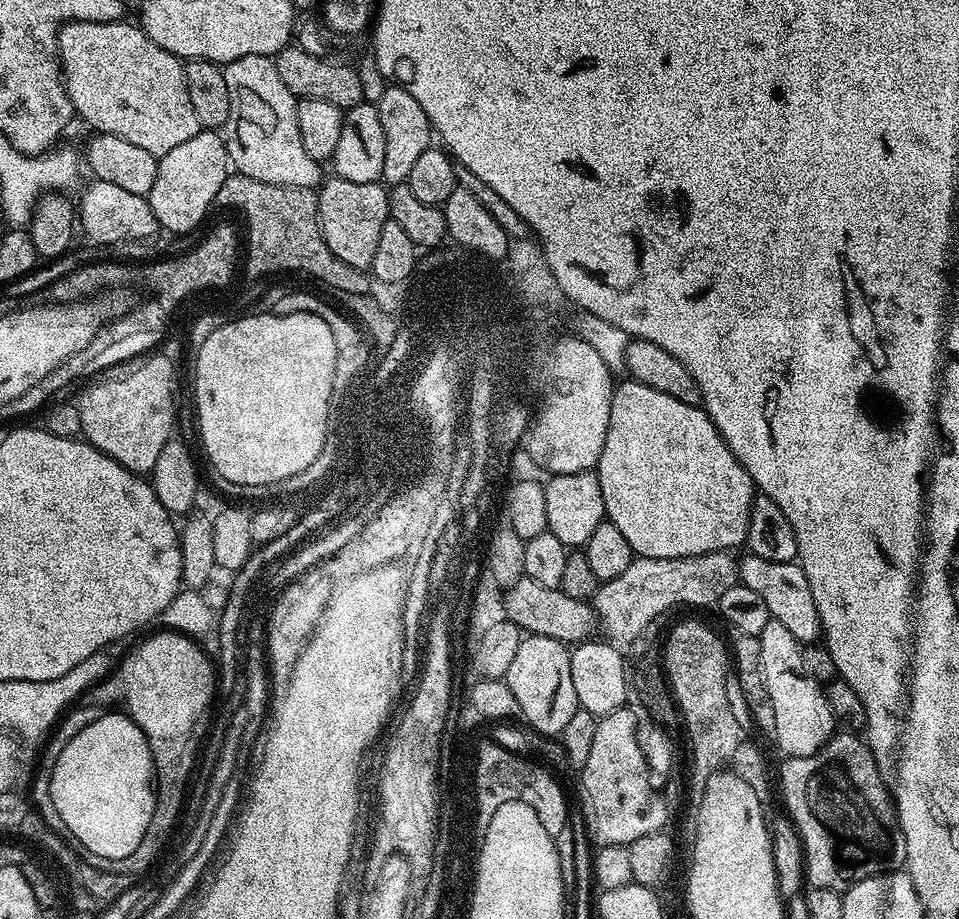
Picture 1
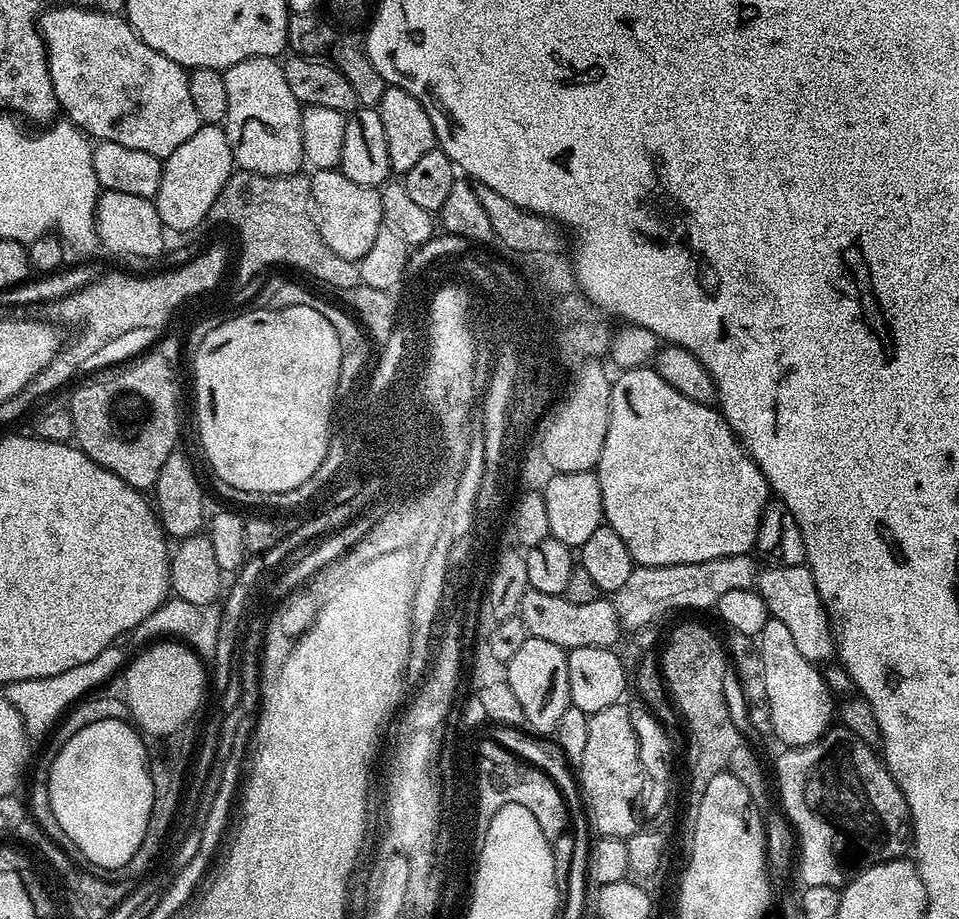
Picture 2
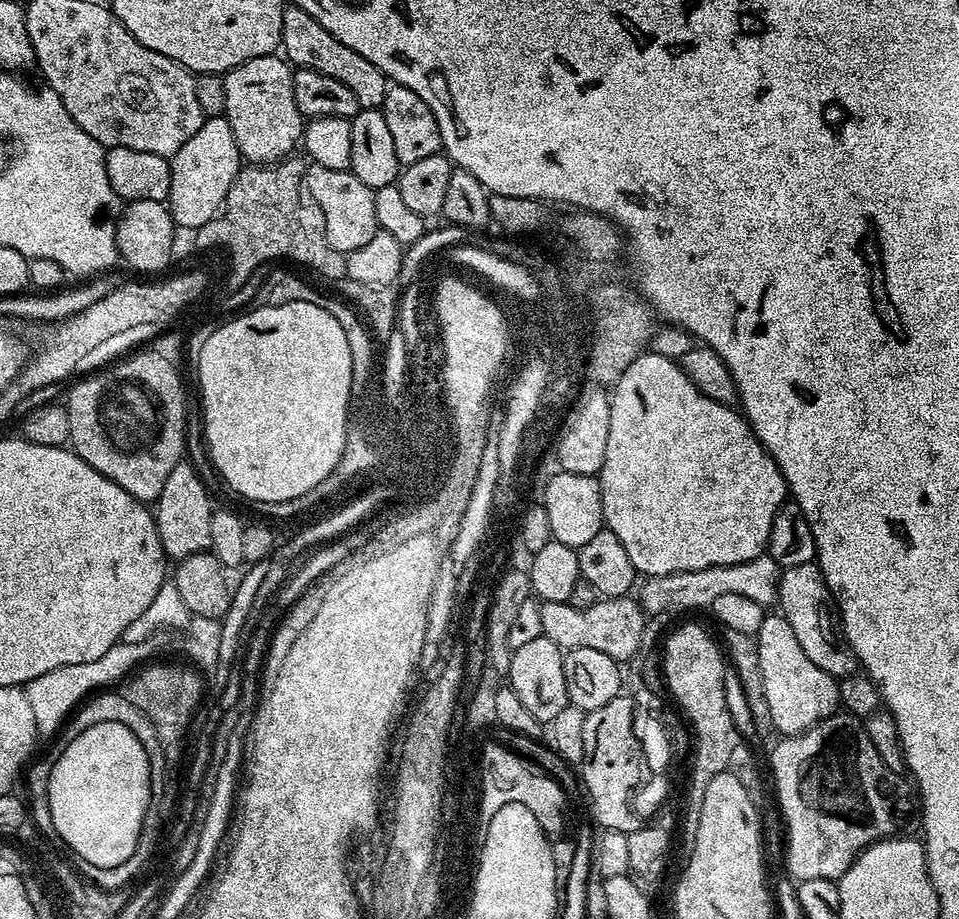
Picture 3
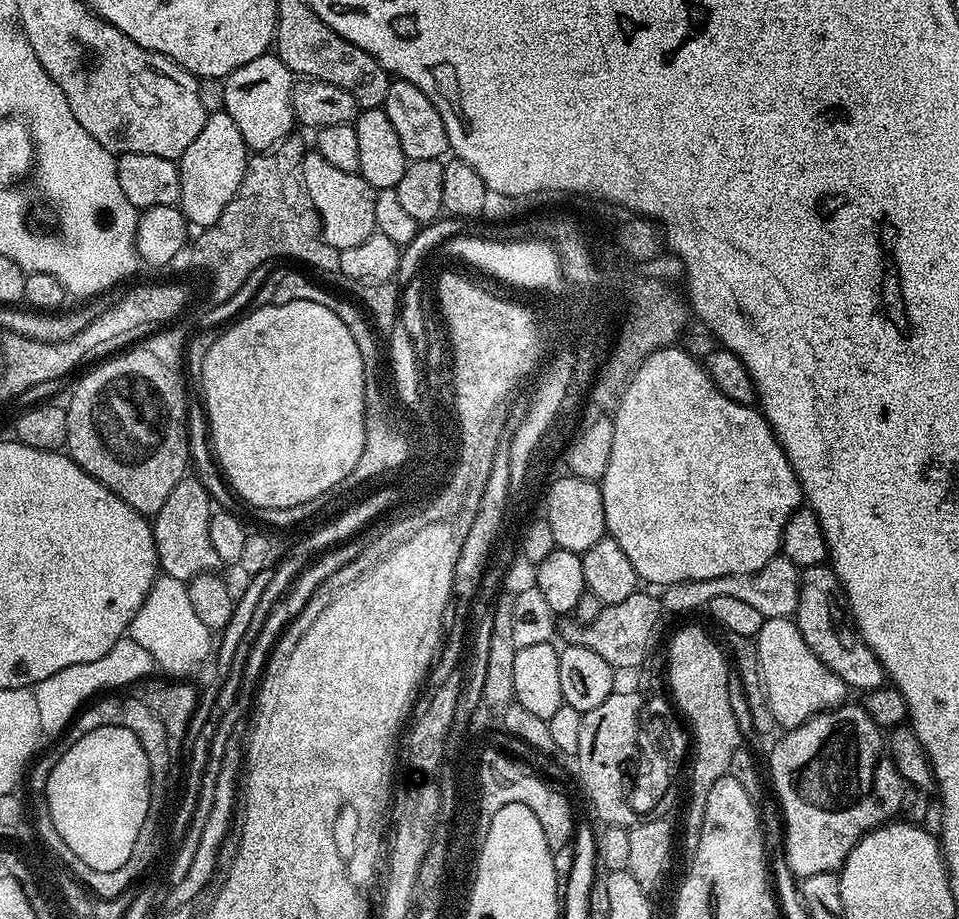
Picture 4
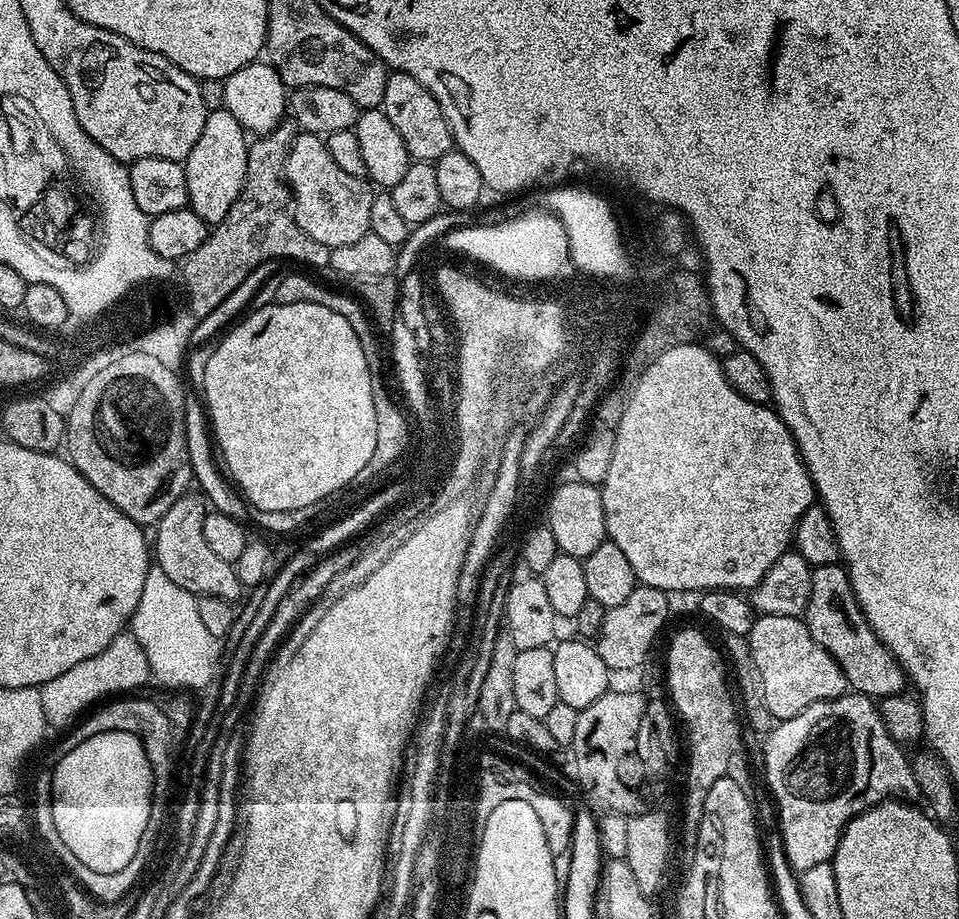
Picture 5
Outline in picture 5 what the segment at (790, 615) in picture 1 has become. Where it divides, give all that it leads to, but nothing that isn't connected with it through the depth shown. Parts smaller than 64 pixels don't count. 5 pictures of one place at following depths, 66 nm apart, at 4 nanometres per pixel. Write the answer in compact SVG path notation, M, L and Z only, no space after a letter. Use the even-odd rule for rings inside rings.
M843 563L813 567L810 602L802 619L810 630L810 638L814 638L814 642L818 642L818 646L822 646L822 650L826 650L834 658L834 662L838 662L853 693L883 698L898 696L905 691L904 669L868 625L868 619L864 617L864 611L860 608L848 577L848 570Z

